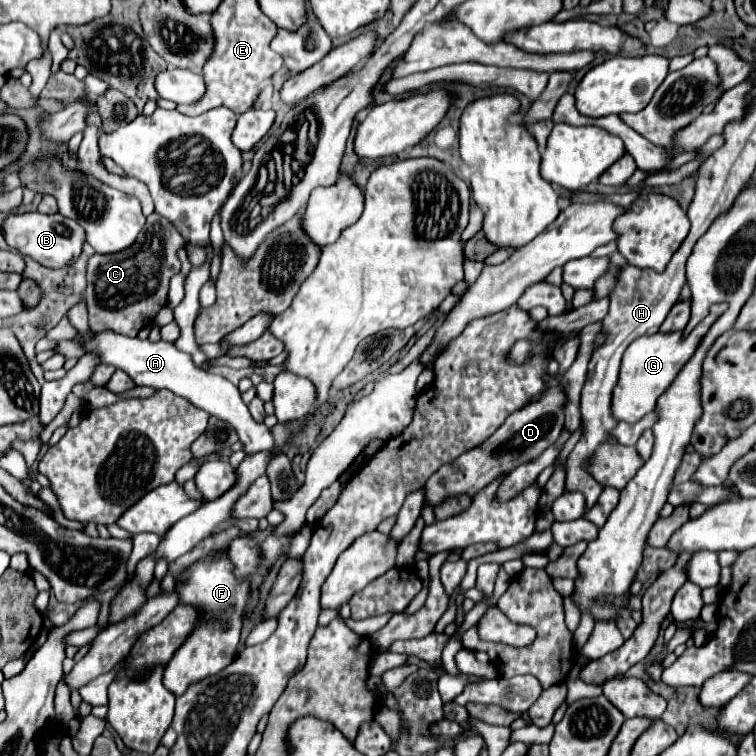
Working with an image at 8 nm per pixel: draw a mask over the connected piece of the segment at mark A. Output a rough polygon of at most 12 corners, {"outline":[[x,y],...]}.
{"outline":[[76,332],[138,386],[168,388],[232,424],[244,452],[272,450],[240,390],[170,342]]}

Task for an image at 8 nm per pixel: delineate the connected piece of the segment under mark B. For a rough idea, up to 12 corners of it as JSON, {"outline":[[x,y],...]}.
{"outline":[[12,214],[8,246],[48,268],[70,266],[84,228],[56,214]]}

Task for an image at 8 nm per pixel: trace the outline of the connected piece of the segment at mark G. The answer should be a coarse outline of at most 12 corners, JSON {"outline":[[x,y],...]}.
{"outline":[[712,306],[688,334],[642,336],[624,354],[614,420],[634,424],[690,360]]}

